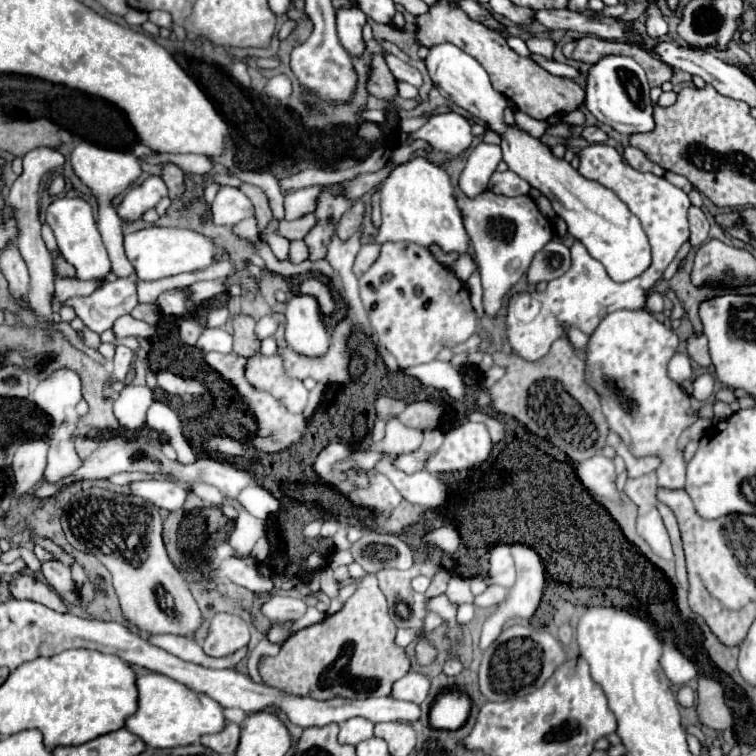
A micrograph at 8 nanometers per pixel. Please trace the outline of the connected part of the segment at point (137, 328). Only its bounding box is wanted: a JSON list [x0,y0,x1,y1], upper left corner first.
[113,316,155,338]

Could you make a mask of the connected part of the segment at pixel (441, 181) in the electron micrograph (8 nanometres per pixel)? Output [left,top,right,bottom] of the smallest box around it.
[374,156,477,282]

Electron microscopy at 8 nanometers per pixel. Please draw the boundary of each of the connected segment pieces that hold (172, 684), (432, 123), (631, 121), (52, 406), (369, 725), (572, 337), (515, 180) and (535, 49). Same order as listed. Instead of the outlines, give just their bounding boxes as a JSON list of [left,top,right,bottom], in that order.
[[125,672,225,748],[406,112,473,154],[583,56,653,134],[33,370,81,426],[339,718,373,744],[562,324,589,352],[489,170,531,196],[527,38,553,60]]

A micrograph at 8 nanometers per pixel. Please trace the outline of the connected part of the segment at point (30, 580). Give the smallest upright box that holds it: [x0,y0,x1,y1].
[9,574,67,612]

